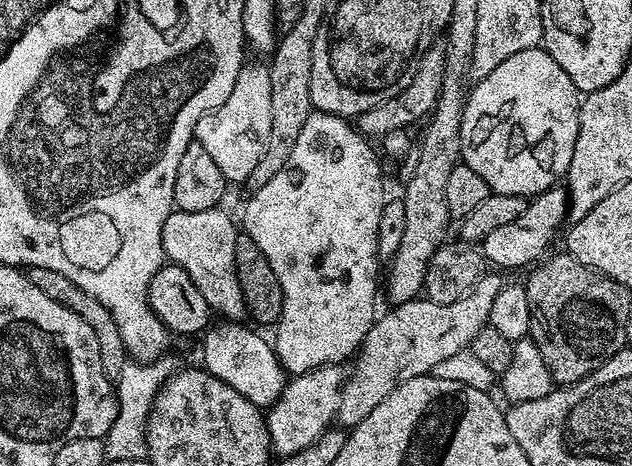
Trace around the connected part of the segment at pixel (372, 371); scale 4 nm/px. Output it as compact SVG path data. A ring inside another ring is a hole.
M486 274L467 296L458 298L458 302L439 304L427 298L417 298L389 307L385 316L384 313L377 315L372 329L366 334L354 357L356 365L353 366L352 372L350 368L350 375L345 379L344 388L340 391L335 423L348 430L355 428L358 422L362 422L362 418L366 418L366 414L370 414L370 410L374 410L374 406L378 406L378 402L382 402L382 398L386 398L386 394L390 394L390 390L394 390L410 378L435 373L442 358L450 358L453 354L471 349L474 334L478 334L478 330L482 330L488 324L490 306L494 306L494 298L498 298L501 287L502 280L492 274Z

